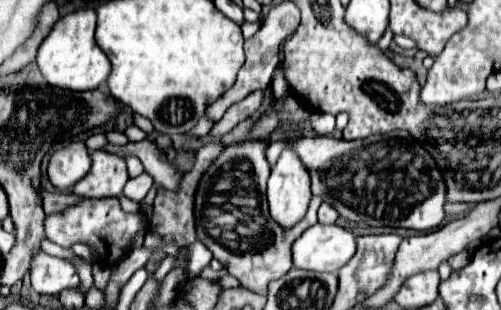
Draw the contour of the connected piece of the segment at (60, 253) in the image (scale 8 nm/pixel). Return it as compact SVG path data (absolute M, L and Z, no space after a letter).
M49 239L42 241L41 249L51 256L60 257L69 261L78 258L71 249L60 247L59 245L51 242Z

